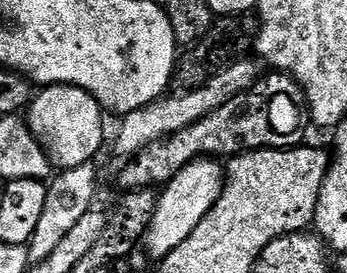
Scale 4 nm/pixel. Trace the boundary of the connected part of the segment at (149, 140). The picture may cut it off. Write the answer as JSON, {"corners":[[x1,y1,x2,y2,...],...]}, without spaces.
{"corners":[[255,58,252,59,246,60,245,63,232,63,225,71,217,70,208,83,198,89,175,93,176,95,169,94,157,99,149,107,131,111,123,116,119,120,120,132,116,135,117,153,124,155,123,157,137,155,143,147,149,147,160,139,167,139,168,136,194,125,222,105,226,105,226,101,230,101,234,96,249,91,262,75,261,64]]}

